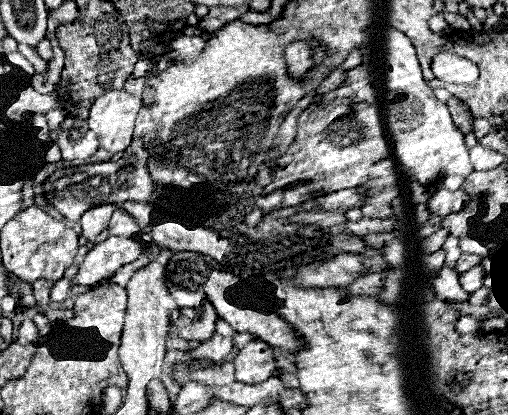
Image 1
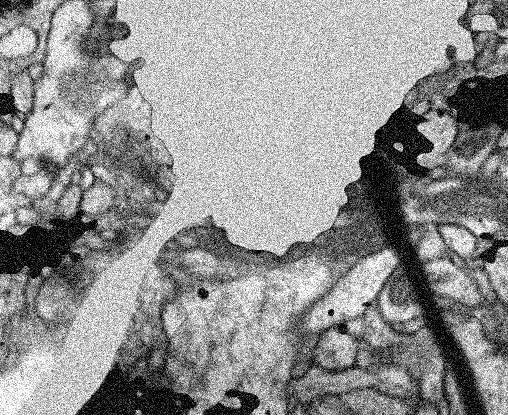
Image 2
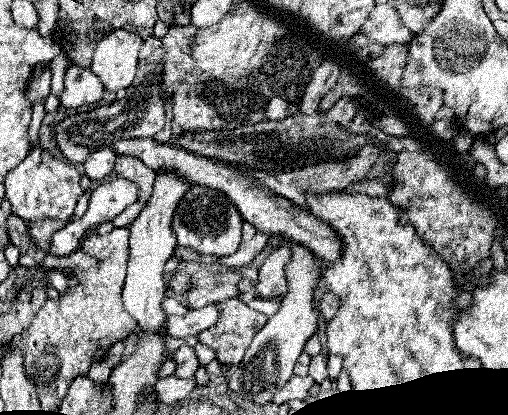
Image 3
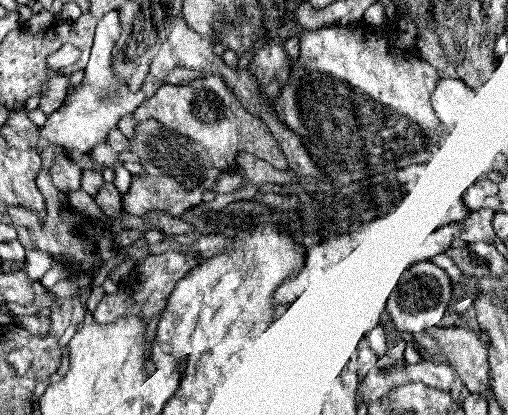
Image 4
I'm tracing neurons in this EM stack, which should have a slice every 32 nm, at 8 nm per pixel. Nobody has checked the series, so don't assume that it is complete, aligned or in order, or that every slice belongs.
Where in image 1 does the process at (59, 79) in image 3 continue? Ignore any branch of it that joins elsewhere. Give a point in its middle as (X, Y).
(54, 117)

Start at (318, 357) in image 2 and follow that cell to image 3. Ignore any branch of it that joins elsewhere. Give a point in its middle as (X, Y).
(272, 285)

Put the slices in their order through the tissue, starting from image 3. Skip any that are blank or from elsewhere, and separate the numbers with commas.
3, 1, 2, 4

